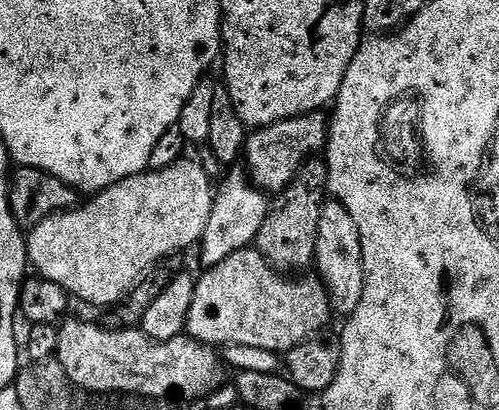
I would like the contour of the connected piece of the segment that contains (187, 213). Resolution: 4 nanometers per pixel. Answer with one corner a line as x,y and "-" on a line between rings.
179,161
170,167
147,169
106,191
97,192
73,211
49,215
43,223
36,225
28,235
29,266
33,270
35,267
41,278
56,281
56,285
63,287
75,300
83,299
101,309
109,308
126,298
150,268
158,266
163,259
185,252
185,247
193,243
195,246
201,240
208,217
212,217
215,194
215,184
196,162

